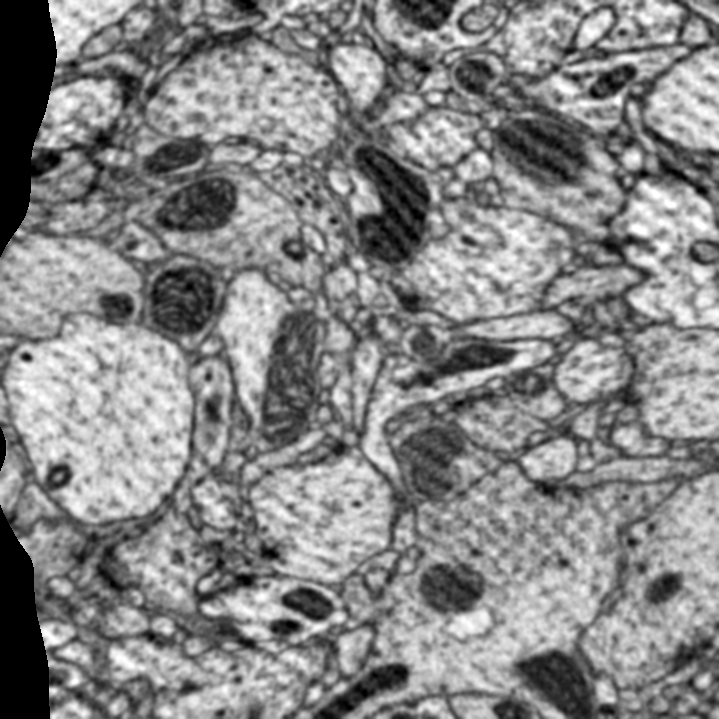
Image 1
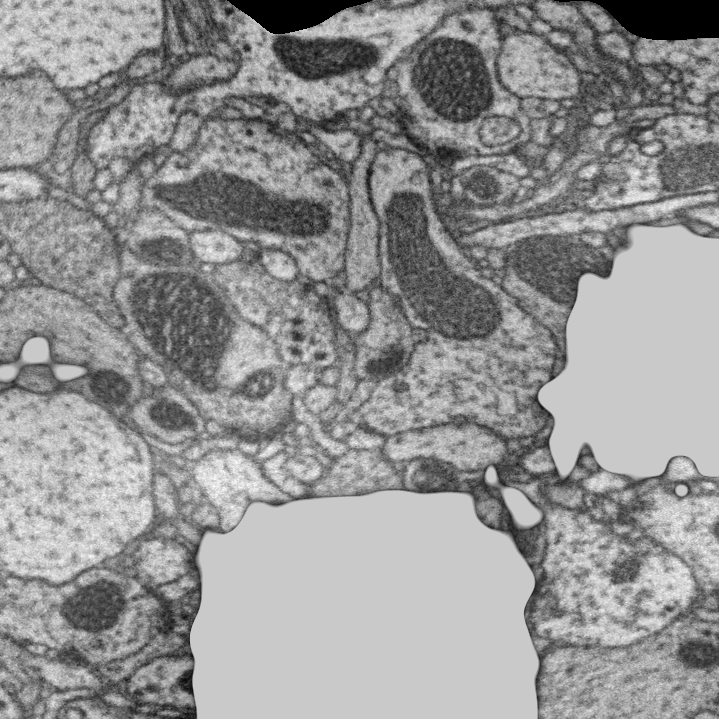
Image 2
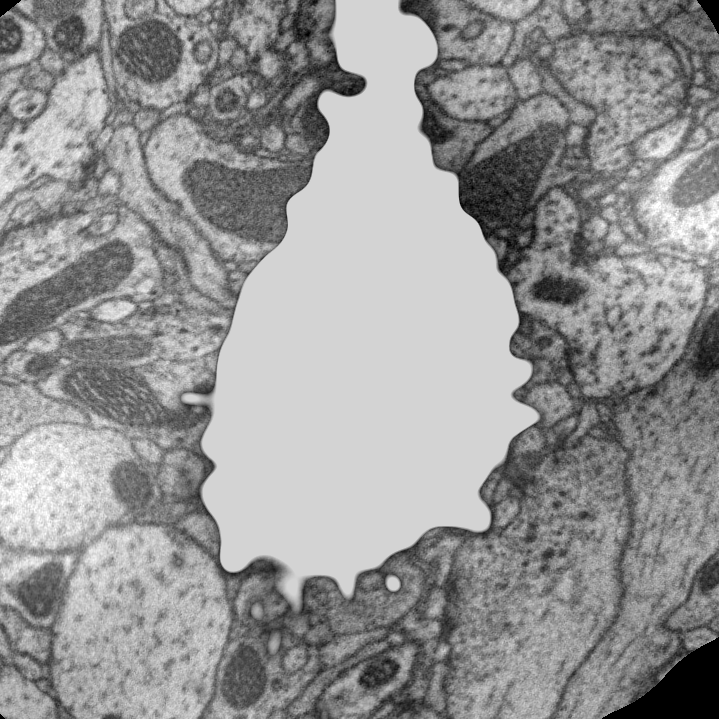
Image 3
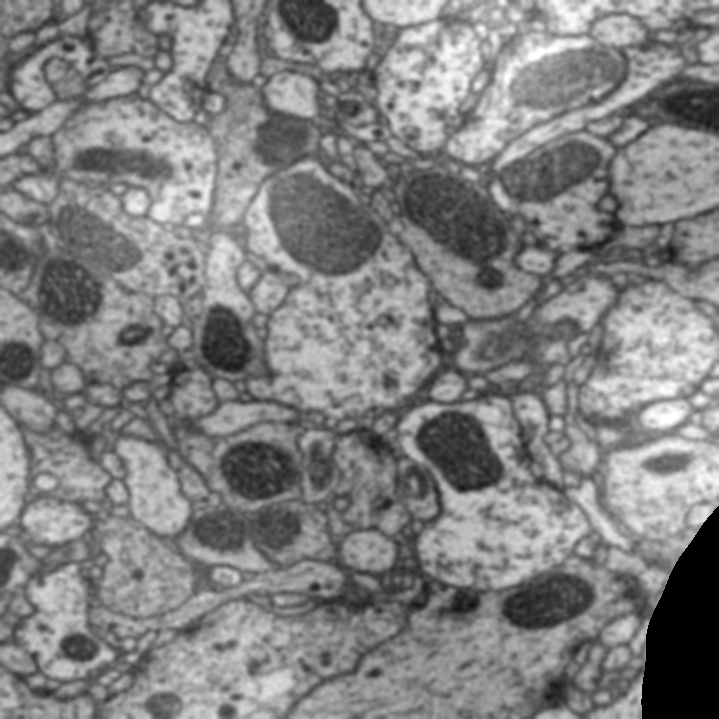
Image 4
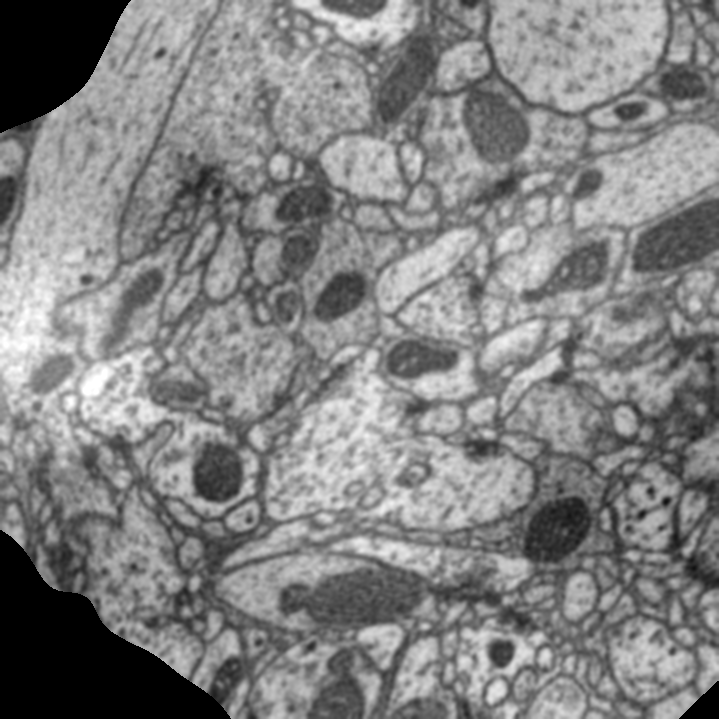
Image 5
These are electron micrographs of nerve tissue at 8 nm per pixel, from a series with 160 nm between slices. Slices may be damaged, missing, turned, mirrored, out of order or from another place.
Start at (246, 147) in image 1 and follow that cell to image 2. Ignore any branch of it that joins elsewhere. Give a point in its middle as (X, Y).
(212, 246)

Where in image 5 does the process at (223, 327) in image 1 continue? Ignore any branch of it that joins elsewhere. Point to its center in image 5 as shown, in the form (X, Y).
(364, 165)

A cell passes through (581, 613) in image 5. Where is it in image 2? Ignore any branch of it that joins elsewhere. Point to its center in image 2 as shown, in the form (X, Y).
(488, 364)

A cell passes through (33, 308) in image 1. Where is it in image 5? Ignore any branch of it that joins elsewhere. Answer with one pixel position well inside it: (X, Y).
(627, 187)

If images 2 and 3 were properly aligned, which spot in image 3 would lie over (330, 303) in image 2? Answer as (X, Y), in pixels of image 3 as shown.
(184, 303)

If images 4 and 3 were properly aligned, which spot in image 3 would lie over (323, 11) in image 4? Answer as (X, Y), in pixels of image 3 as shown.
(157, 33)

